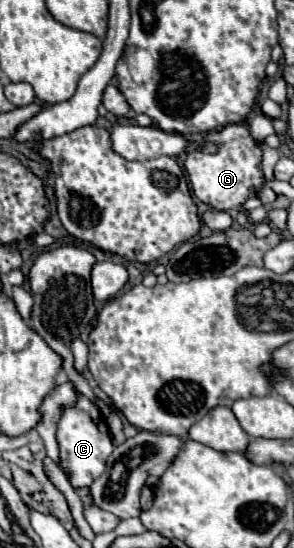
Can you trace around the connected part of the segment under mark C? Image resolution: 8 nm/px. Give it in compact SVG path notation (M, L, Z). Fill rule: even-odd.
M82 394L78 398L76 406L66 408L62 414L62 420L58 424L58 444L60 444L62 466L72 472L72 476L70 476L72 486L90 486L106 470L106 458L114 450L106 418Z

